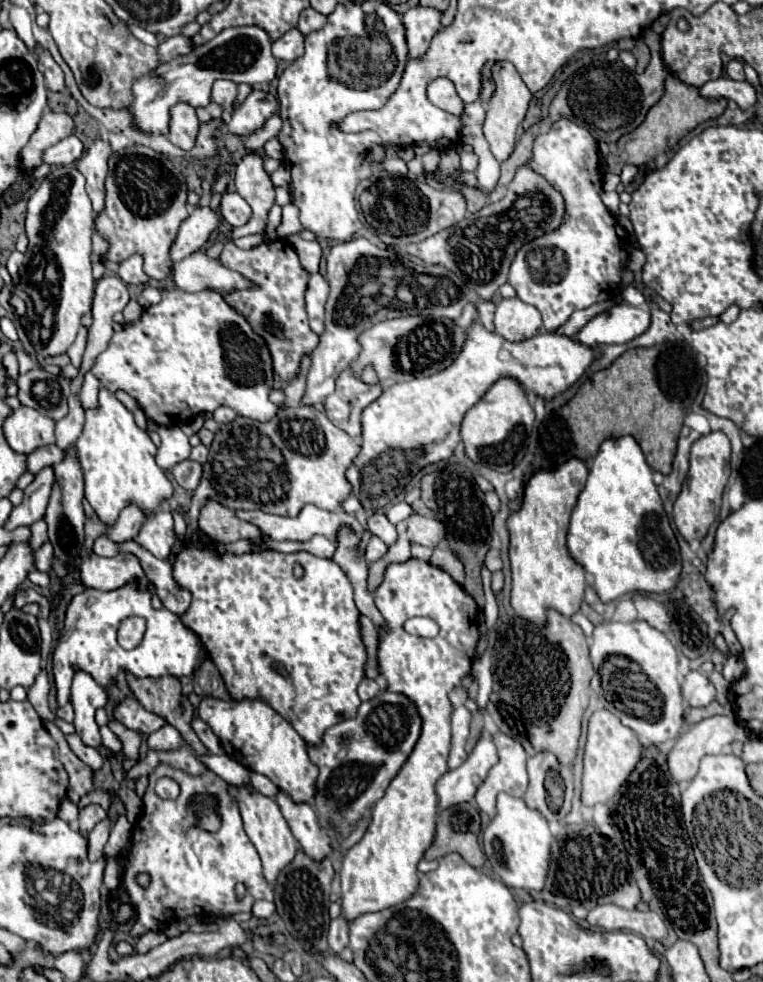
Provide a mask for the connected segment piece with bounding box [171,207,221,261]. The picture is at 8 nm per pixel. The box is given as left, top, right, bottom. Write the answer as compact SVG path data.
M195 207L193 213L179 227L179 235L171 249L171 259L181 261L197 249L203 249L211 233L217 231L219 225L221 219L211 207Z

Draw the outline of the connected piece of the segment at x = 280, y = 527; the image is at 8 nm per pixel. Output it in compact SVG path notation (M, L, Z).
M305 505L295 519L261 511L235 511L235 515L241 521L257 525L267 537L275 541L309 541L313 535L325 535L327 539L335 541L337 529L343 525L353 527L357 533L363 531L357 519L347 515L345 511L329 513L313 505Z

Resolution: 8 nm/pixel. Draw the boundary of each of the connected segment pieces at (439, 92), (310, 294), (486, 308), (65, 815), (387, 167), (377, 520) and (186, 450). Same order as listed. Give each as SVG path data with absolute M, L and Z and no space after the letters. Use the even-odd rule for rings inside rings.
M437 79L432 81L427 88L428 99L433 105L453 113L453 115L461 115L465 109L465 103L461 101L461 97L455 91L455 85L449 79Z
M315 273L309 277L307 291L305 291L305 303L307 303L307 315L309 315L309 327L321 335L325 325L323 325L323 313L325 313L325 301L329 295L329 285L323 279L323 275Z
M481 301L477 305L477 311L479 311L479 319L481 323L485 325L485 329L493 331L493 313L495 313L495 305L491 301Z
M65 799L63 803L61 803L61 809L59 809L59 817L63 819L63 821L67 821L67 823L73 823L73 821L77 821L77 805L75 803L71 803L69 799Z
M385 158L379 166L379 171L386 171L391 176L406 176L407 165L403 159Z
M373 513L369 517L369 531L377 535L387 545L393 545L397 541L397 529L395 525L385 517L385 513Z
M159 427L157 433L161 437L161 447L155 459L161 469L169 471L175 463L189 459L191 453L189 437L179 427Z

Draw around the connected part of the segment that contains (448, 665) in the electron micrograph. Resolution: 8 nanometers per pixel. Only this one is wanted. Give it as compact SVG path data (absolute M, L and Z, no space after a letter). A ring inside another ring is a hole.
M409 559L405 563L393 563L385 571L385 579L375 591L375 605L385 617L385 621L391 627L391 633L381 635L379 641L379 667L383 677L389 681L389 691L405 693L419 709L421 719L425 721L421 737L409 755L407 763L399 771L399 775L389 783L385 795L375 803L371 809L371 823L363 835L363 839L353 845L345 857L343 865L339 869L341 879L341 909L345 915L345 921L351 923L355 917L369 913L369 911L381 911L391 905L397 905L401 901L407 901L413 897L413 893L419 887L419 875L417 875L417 863L423 859L425 851L431 847L435 839L435 817L437 817L437 795L435 795L435 783L437 779L449 769L447 767L447 755L449 755L449 741L451 741L451 725L449 725L449 697L447 693L471 671L471 661L475 655L475 645L479 639L477 631L477 605L469 593L463 591L461 585L457 585L445 571L431 567L425 561ZM415 615L431 617L439 627L441 633L437 637L425 639L425 637L411 637L407 631L403 631L403 623Z

